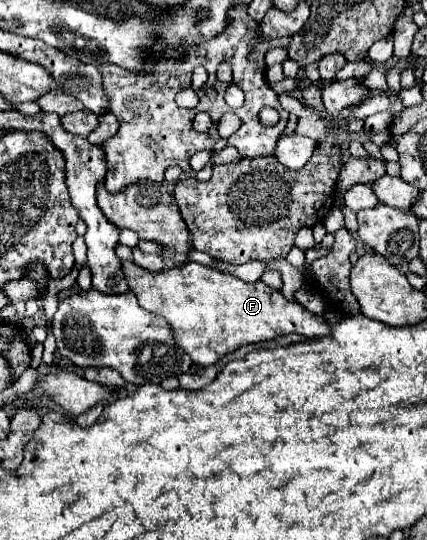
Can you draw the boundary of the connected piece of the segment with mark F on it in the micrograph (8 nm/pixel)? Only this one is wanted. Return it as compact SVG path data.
M123 261L123 273L139 305L165 317L175 343L203 367L217 363L225 353L241 345L271 341L285 333L299 333L309 339L329 335L329 325L321 317L315 317L295 301L287 301L263 281L245 283L229 273L199 263L185 263L183 267L153 273L133 261Z

